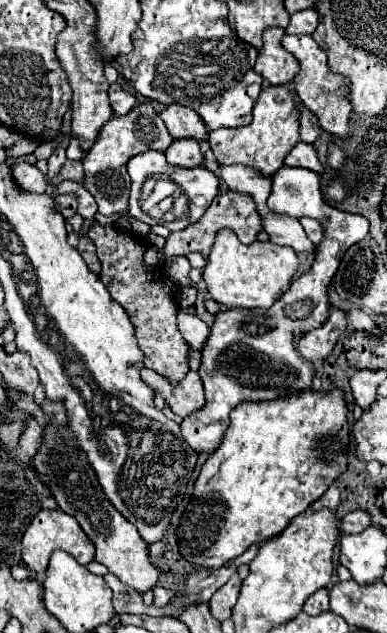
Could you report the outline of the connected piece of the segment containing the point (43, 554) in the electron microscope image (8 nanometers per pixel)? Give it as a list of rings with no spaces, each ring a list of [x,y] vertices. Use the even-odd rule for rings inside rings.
[[[41,510],[35,516],[35,522],[31,522],[31,526],[27,528],[27,532],[23,534],[23,562],[27,564],[27,568],[31,572],[37,572],[39,576],[45,576],[45,570],[49,566],[49,556],[53,550],[63,550],[67,554],[71,554],[79,564],[87,566],[93,556],[95,556],[95,546],[93,542],[87,538],[87,534],[83,532],[83,528],[79,526],[79,522],[61,512],[61,510]]]

